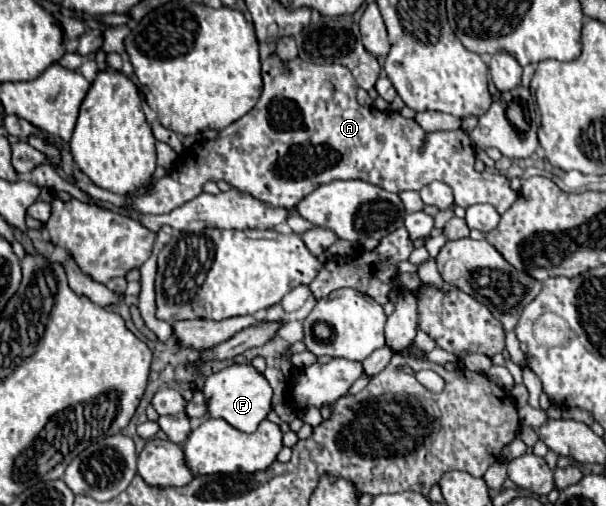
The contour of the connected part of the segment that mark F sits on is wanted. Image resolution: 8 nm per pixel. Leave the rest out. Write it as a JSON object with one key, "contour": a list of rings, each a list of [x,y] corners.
{"contour":[[[232,364],[212,376],[206,378],[206,384],[202,388],[202,394],[208,402],[208,416],[210,418],[222,418],[230,426],[252,434],[258,424],[266,418],[266,414],[272,410],[272,388],[268,380],[254,370],[250,364]]]}

